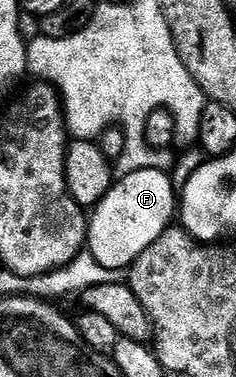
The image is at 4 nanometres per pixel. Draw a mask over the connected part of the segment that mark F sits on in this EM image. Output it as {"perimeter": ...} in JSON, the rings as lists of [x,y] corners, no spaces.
{"perimeter":[[[160,169],[140,170],[123,180],[111,183],[108,194],[96,205],[88,220],[88,251],[100,266],[129,269],[138,255],[148,250],[148,246],[152,246],[152,242],[156,242],[156,238],[160,238],[160,234],[164,234],[171,227],[173,220],[170,219],[173,216],[175,219],[176,216],[176,184],[174,188],[173,183],[175,181]]]}

